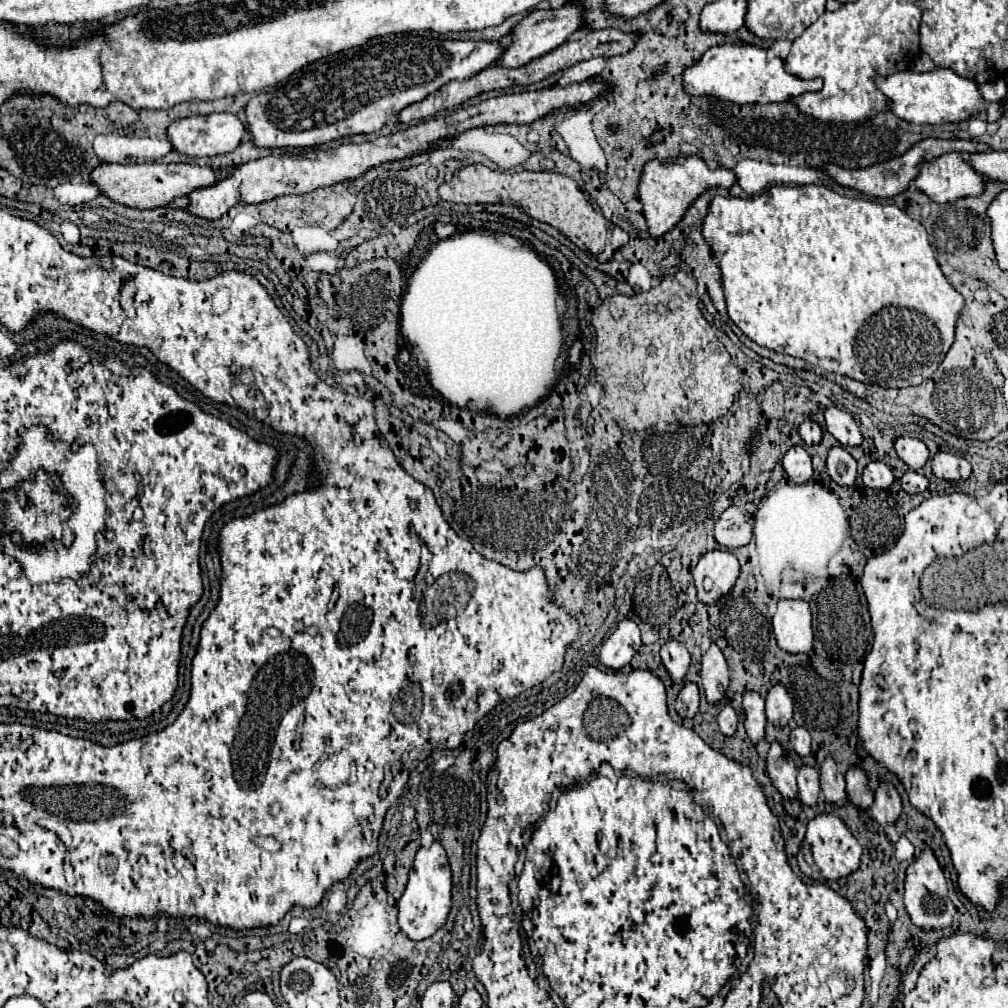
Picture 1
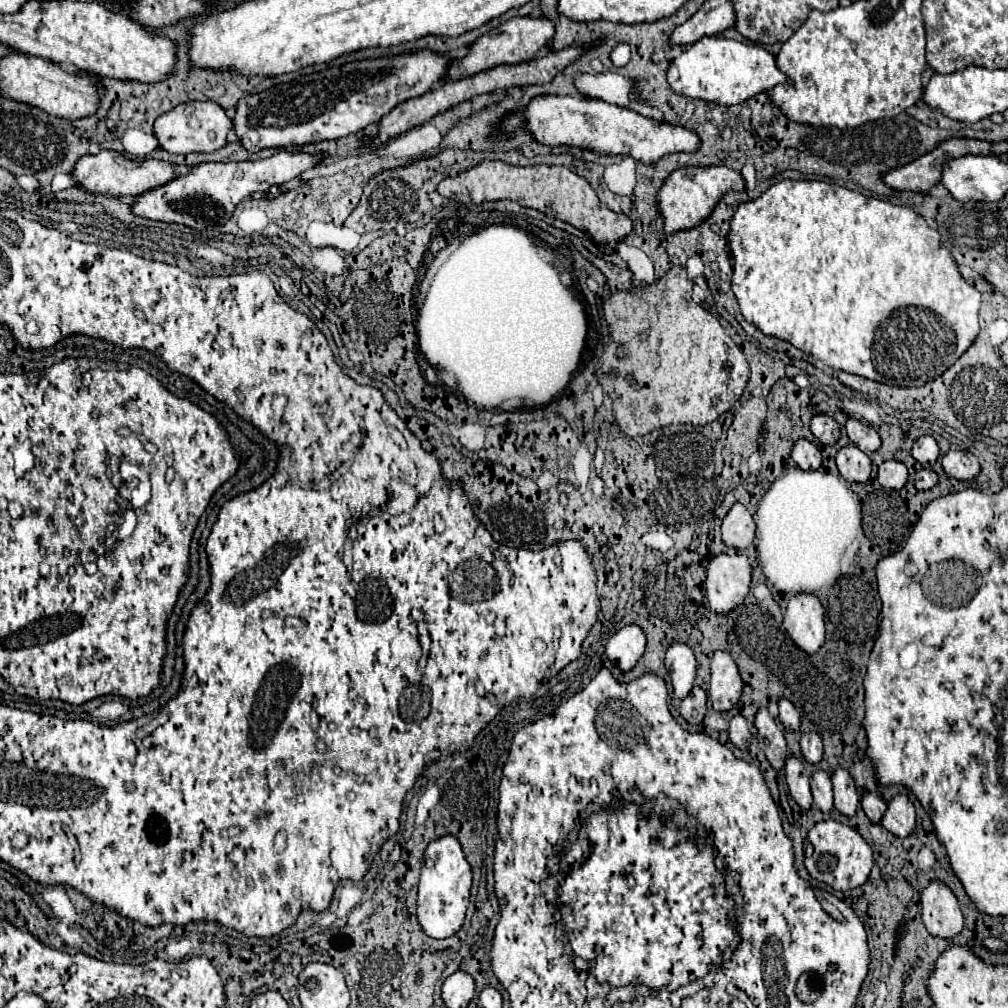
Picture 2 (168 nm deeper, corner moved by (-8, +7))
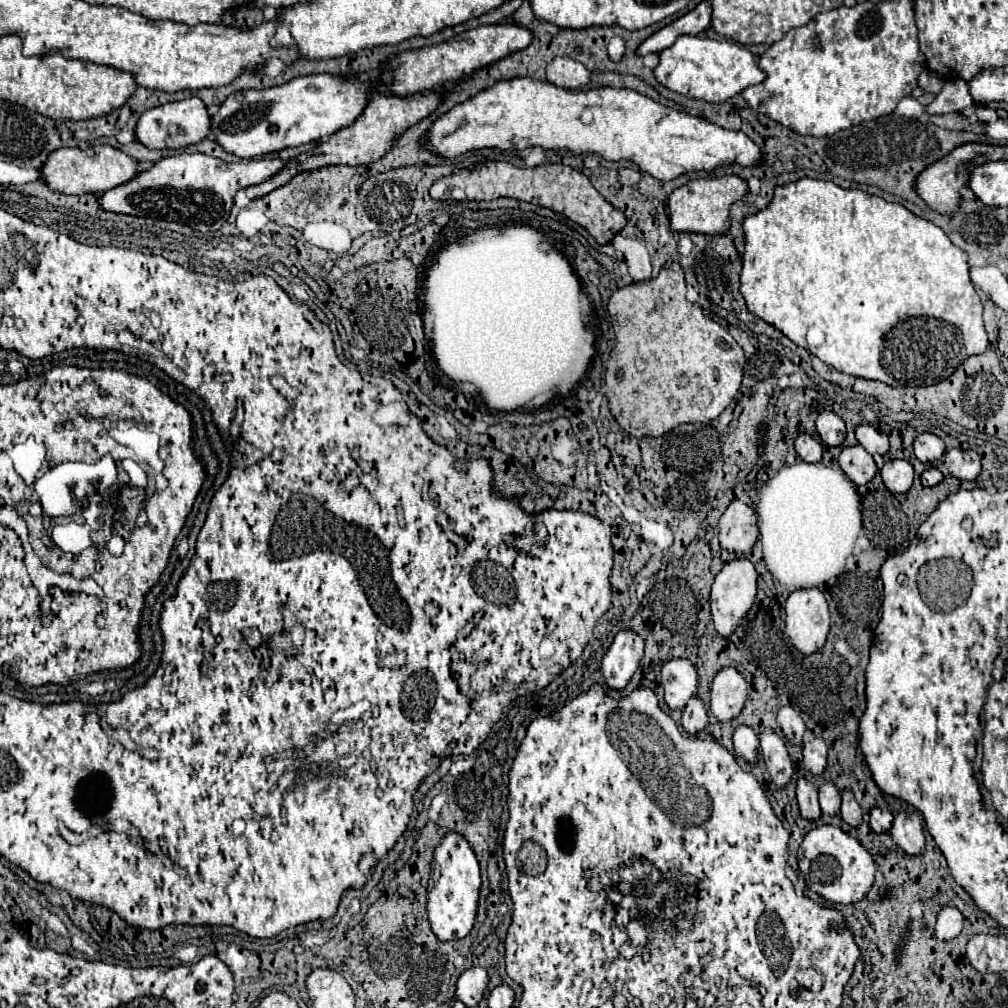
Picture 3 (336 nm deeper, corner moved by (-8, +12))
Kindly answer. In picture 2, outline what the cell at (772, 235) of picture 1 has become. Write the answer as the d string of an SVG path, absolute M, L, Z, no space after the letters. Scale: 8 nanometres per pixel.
M783 179L769 187L759 199L755 201L745 201L739 203L731 227L727 233L727 241L731 247L733 255L733 279L731 279L731 289L739 301L739 309L745 317L745 321L753 323L757 329L761 329L763 335L777 337L781 341L787 341L795 345L797 349L819 357L825 365L861 375L871 381L879 381L885 385L899 385L899 387L921 387L935 377L939 377L945 369L949 369L963 353L965 349L975 341L979 333L979 323L977 323L977 313L981 307L981 293L969 285L961 273L957 271L957 265L949 251L941 247L939 243L939 233L931 229L925 219L913 211L913 207L903 207L903 205L891 205L887 201L875 199L875 197L865 197L857 191L851 191L841 185L825 183L825 181L801 181L801 179Z

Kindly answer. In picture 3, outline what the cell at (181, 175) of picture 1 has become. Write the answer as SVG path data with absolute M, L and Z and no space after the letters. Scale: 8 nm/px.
M93 146L87 150L61 148L49 154L39 172L41 180L59 194L101 194L129 182L137 174L137 162L113 146Z

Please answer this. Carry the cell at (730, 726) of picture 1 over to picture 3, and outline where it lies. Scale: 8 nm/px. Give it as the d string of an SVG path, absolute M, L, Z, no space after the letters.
M739 726L735 730L733 744L735 744L735 754L741 760L745 760L747 764L759 762L759 738L749 726Z

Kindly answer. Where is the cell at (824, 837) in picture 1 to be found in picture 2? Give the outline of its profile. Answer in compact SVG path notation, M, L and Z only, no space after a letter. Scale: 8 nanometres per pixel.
M827 819L813 825L813 829L809 831L805 841L805 869L813 879L829 883L839 891L847 891L863 885L869 877L871 867L873 851L853 827L847 827L835 819Z

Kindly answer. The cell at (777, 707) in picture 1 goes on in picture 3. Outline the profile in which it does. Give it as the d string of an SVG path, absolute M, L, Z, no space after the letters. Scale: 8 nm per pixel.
M783 706L777 714L777 722L785 734L785 738L791 744L801 744L803 742L803 734L805 734L805 722L803 718L791 708L791 706Z

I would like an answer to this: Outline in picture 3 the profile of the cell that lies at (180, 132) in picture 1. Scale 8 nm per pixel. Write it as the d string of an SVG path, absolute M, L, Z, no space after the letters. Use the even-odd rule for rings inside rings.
M193 96L193 98L185 98L185 100L179 100L179 102L167 102L163 106L145 110L145 114L141 114L141 118L137 120L135 136L137 136L137 142L141 142L147 148L159 148L159 150L171 148L171 150L177 150L177 148L201 142L207 136L209 128L211 128L211 120L209 120L207 108L197 96ZM171 124L175 124L181 130L181 134L171 136L169 134Z

